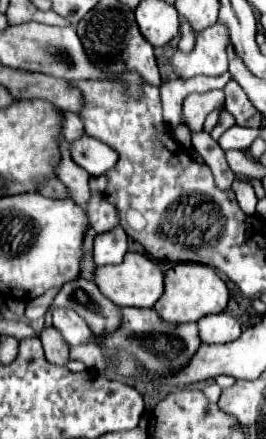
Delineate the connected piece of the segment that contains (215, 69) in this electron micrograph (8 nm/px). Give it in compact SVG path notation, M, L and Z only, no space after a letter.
M217 21L215 25L197 31L195 47L189 53L177 49L171 59L171 67L179 79L191 79L197 75L223 75L229 67L229 45L231 37L227 25Z

